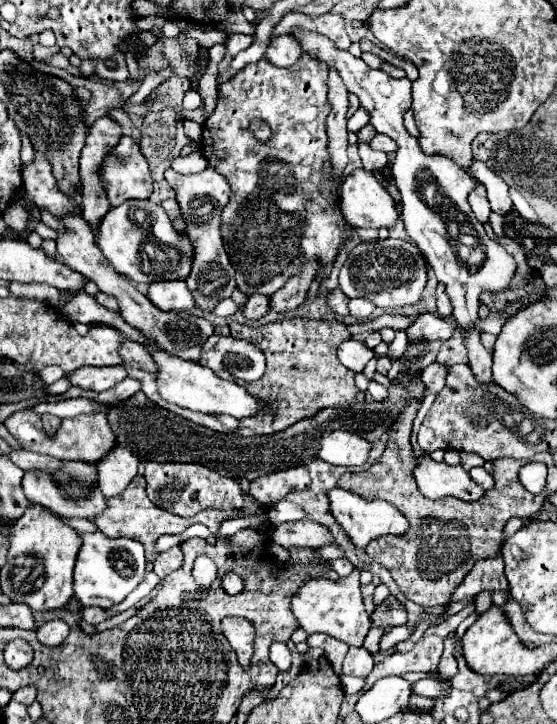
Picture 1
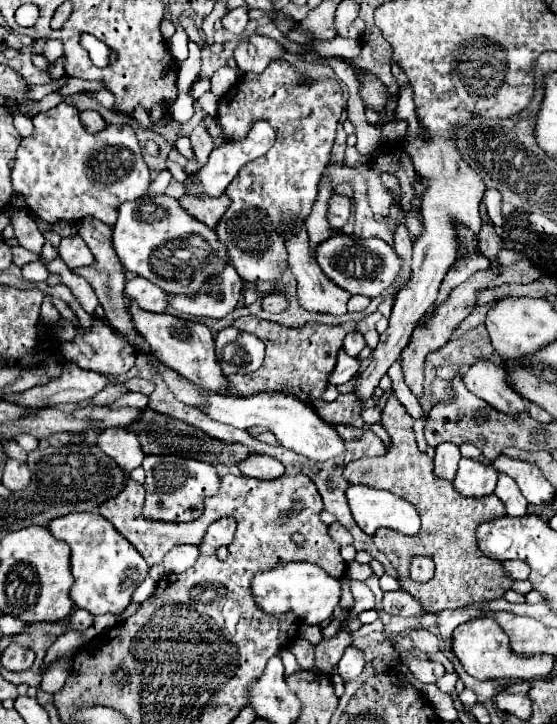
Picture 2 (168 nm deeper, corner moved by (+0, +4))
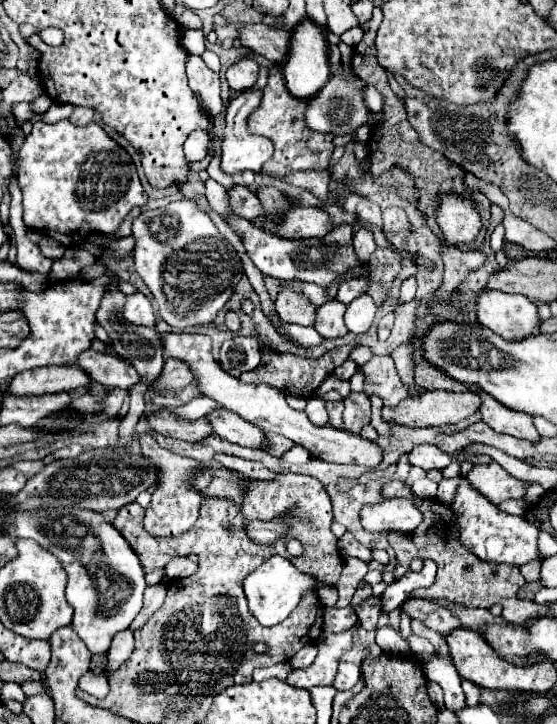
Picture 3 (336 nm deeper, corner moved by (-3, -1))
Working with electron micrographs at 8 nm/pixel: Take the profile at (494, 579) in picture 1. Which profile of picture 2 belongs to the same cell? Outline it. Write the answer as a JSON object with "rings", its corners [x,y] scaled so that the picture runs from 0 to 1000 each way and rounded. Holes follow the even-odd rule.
{"rings":[[[905,775],[901,780],[905,780],[905,786],[916,791],[919,800],[948,800],[952,786],[948,786],[948,780],[941,780],[937,775]]]}

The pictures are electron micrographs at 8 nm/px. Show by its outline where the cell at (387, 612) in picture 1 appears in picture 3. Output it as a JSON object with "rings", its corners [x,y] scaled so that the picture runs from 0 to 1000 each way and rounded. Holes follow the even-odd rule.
{"rings":[[[734,826],[724,837],[716,837],[720,845],[727,845],[731,851],[756,856],[767,867],[788,873],[788,876],[803,876],[817,867],[824,867],[824,856],[810,848],[806,840],[785,834],[785,831],[770,831],[770,829],[756,829],[756,826]]]}

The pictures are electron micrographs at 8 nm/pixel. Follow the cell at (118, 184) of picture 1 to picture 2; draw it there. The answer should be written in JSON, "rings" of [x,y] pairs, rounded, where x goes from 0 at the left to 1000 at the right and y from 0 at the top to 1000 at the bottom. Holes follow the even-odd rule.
{"rings":[[[108,142],[104,148],[65,159],[57,170],[61,170],[61,184],[54,189],[43,189],[29,209],[29,222],[22,231],[22,256],[25,264],[43,272],[54,291],[65,294],[72,302],[79,302],[83,308],[90,311],[104,305],[136,308],[165,297],[201,314],[212,302],[208,291],[219,280],[262,269],[262,261],[269,256],[269,236],[255,220],[255,209],[237,175],[190,173],[176,184],[158,184],[144,173],[140,151],[118,142]]]}

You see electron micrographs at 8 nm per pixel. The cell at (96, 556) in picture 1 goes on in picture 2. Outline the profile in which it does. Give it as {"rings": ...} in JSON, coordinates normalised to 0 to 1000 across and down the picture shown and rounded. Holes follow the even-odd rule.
{"rings":[[[147,706],[101,714],[79,725],[101,744],[126,753],[126,789],[133,805],[126,811],[126,827],[140,841],[154,841],[165,849],[215,849],[237,830],[241,814],[259,802],[266,780],[259,769],[230,750],[208,728],[180,709]]]}

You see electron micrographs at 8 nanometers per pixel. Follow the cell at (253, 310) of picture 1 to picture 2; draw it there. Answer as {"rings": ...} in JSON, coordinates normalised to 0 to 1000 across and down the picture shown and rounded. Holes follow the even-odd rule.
{"rings":[[[496,405],[496,407],[481,407],[470,413],[470,427],[481,430],[481,432],[503,432],[510,427],[517,427],[517,413],[506,407],[506,405]]]}

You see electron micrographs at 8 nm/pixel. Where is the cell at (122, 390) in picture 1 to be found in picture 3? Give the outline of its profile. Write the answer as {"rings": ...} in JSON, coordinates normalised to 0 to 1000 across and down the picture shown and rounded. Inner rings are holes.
{"rings":[[[300,494],[296,506],[293,506],[293,514],[285,517],[285,522],[278,522],[278,528],[271,530],[268,541],[289,541],[289,539],[325,539],[332,536],[339,528],[346,525],[346,517],[343,511],[314,497],[314,494]]]}

